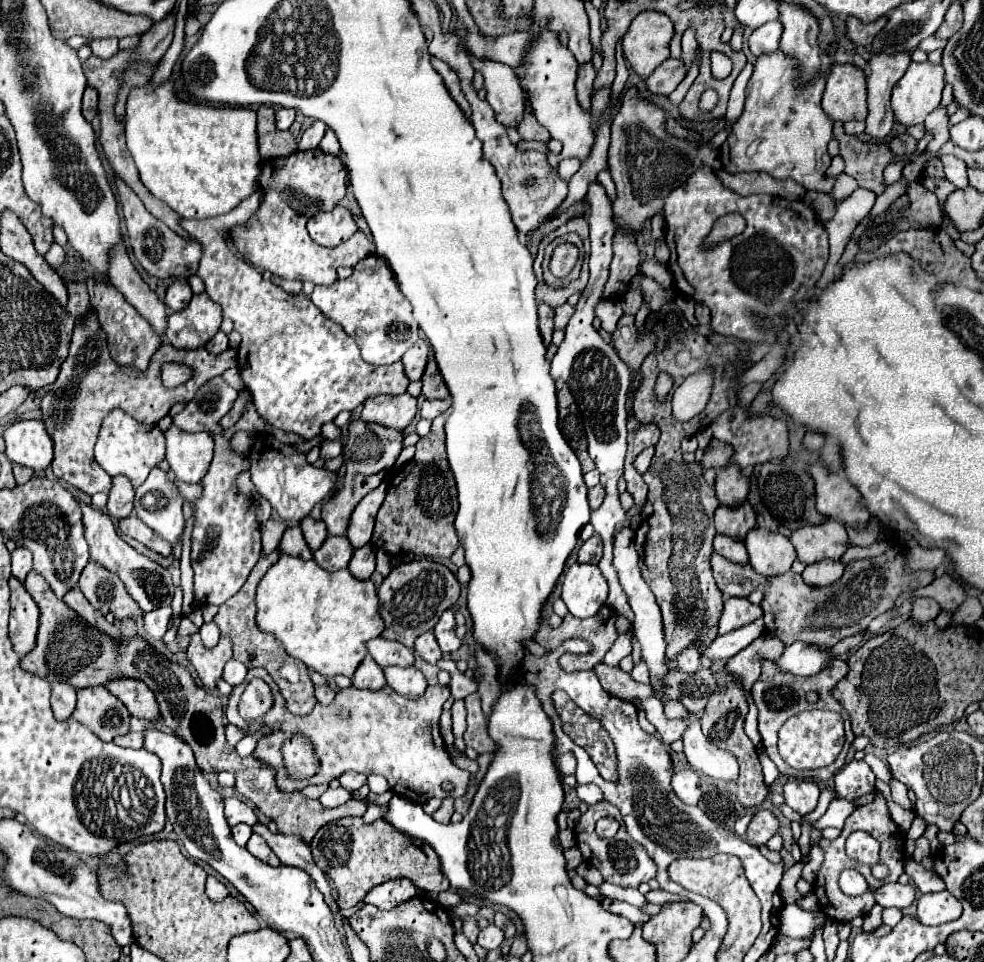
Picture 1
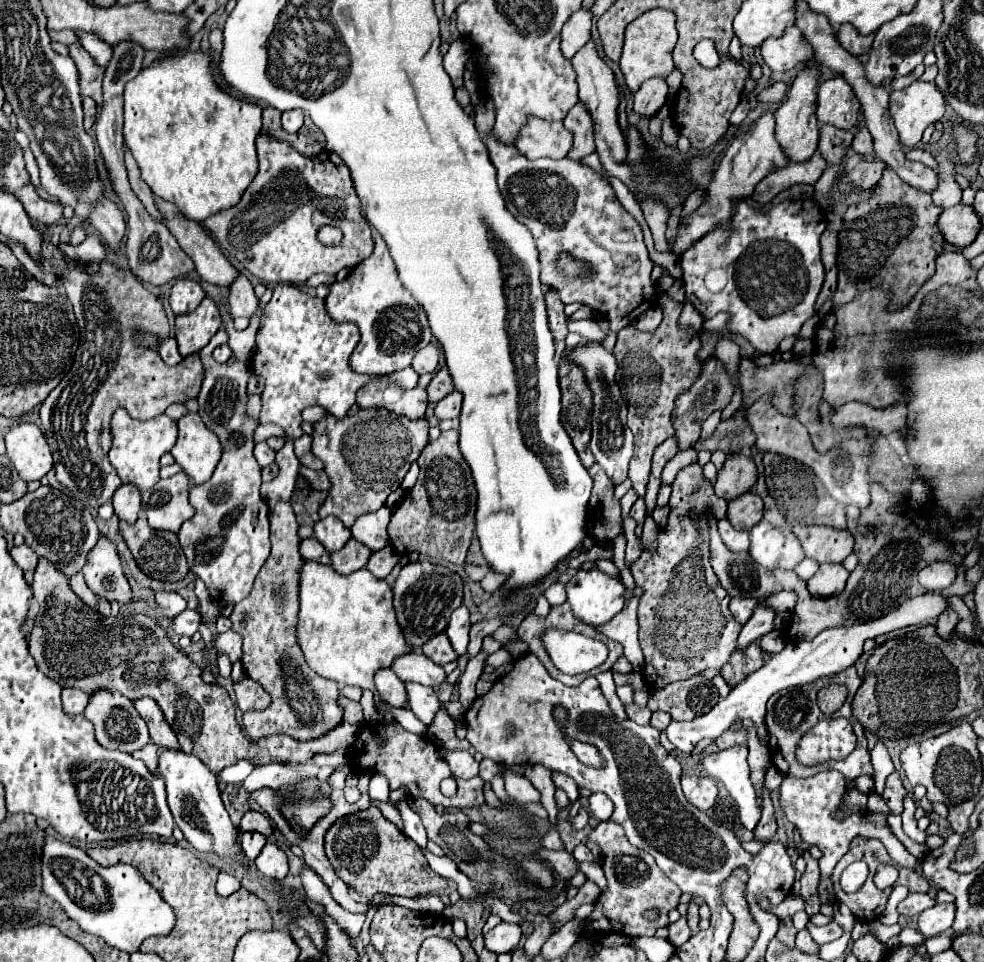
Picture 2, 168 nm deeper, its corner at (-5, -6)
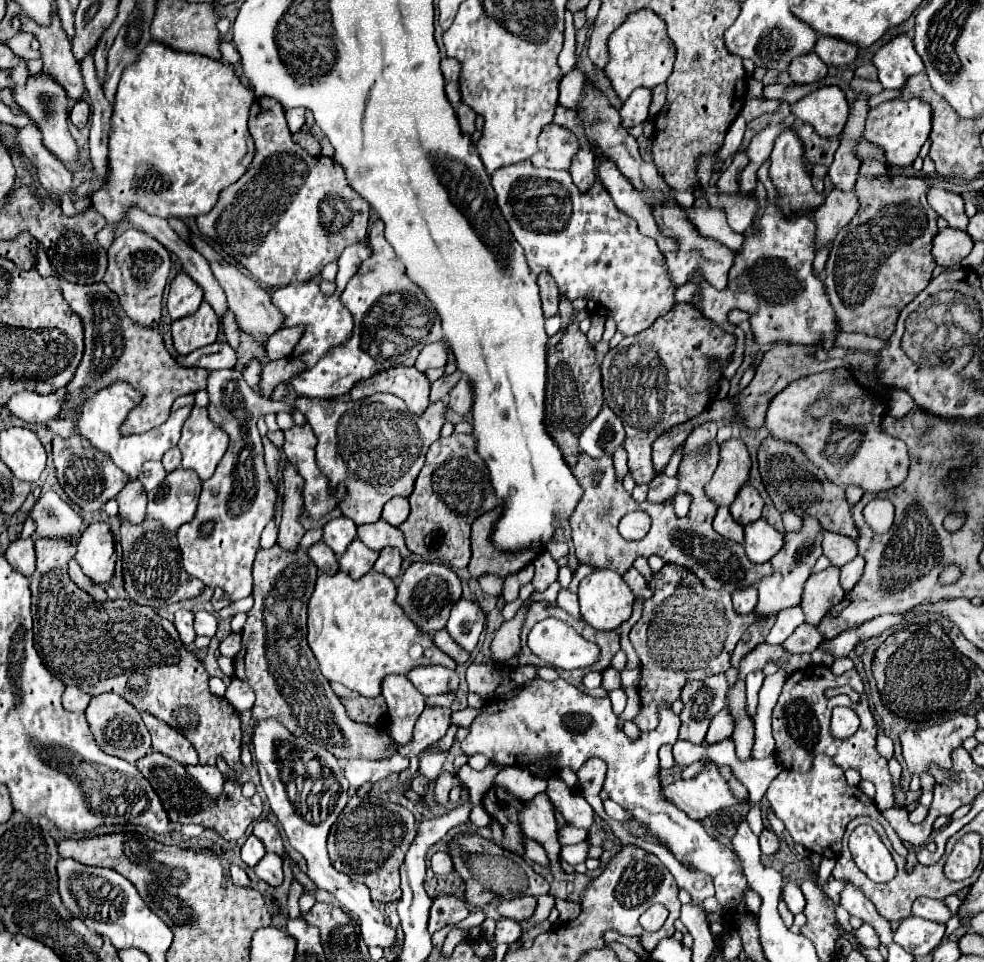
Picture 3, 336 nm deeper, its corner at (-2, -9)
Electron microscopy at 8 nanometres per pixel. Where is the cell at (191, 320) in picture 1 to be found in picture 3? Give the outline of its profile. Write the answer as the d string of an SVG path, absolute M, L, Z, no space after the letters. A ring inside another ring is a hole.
M201 303L201 307L183 319L171 323L173 329L173 345L179 355L189 355L195 349L215 343L219 331L219 319L209 303Z

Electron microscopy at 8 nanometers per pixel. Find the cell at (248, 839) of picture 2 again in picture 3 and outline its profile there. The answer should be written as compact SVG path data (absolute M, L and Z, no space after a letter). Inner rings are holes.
M249 835L247 841L245 841L245 845L241 847L241 859L243 859L243 863L249 865L249 867L255 867L265 853L267 853L267 851L265 851L263 843L261 843L255 835Z

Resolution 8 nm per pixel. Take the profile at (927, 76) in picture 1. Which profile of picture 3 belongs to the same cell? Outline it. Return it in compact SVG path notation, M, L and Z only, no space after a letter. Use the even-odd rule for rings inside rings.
M891 99L871 109L863 137L887 151L889 165L905 167L915 161L919 149L927 141L931 121L933 121L933 109L929 107L929 103L921 103L921 99L907 99L907 101Z

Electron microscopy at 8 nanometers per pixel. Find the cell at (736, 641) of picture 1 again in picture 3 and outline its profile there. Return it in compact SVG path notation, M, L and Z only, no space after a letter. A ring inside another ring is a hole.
M805 519L803 529L799 533L785 533L785 547L771 559L775 573L771 577L765 577L759 581L759 603L753 611L755 621L763 621L767 617L777 615L781 609L795 607L801 603L801 591L811 575L813 563L821 557L821 525L817 519Z

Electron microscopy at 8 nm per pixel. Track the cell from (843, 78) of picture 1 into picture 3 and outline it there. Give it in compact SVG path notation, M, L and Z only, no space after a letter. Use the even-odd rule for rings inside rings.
M825 85L797 101L791 111L799 121L813 125L821 137L837 137L849 115L849 101L841 87Z

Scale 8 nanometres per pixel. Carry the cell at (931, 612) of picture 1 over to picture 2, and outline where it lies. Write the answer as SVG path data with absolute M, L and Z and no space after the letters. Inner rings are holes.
M948 608L948 612L944 612L944 616L940 616L938 618L938 624L936 624L936 632L938 632L938 636L942 638L942 640L950 640L950 636L954 634L954 628L956 628L956 624L958 624L958 614L952 610L952 608Z

